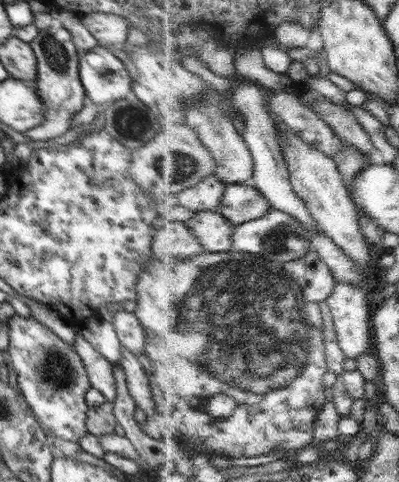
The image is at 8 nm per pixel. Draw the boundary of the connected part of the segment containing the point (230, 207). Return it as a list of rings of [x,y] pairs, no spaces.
[[[253,183],[227,184],[225,201],[221,211],[230,219],[234,226],[260,220],[268,216],[272,209],[272,202]]]

